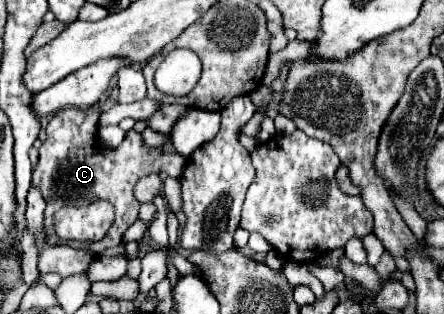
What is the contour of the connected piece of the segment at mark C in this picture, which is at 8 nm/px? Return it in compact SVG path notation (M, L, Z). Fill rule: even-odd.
M93 106L89 110L77 110L77 108L67 108L57 112L57 116L53 116L47 124L47 140L41 144L39 148L39 162L33 168L33 186L43 194L47 208L45 208L45 230L51 242L57 242L57 236L53 232L53 214L57 212L57 208L63 208L65 204L89 204L93 200L109 200L115 208L115 222L111 224L109 232L105 234L103 240L89 244L93 250L107 250L107 248L115 248L121 244L121 236L123 232L139 218L139 202L133 198L133 186L139 178L147 176L147 174L159 174L163 170L169 168L169 176L171 178L181 178L181 172L185 168L185 158L173 152L161 152L157 148L149 148L143 142L143 136L135 130L129 130L125 134L125 140L117 146L117 148L103 148L97 142L97 120L99 120L99 106Z

